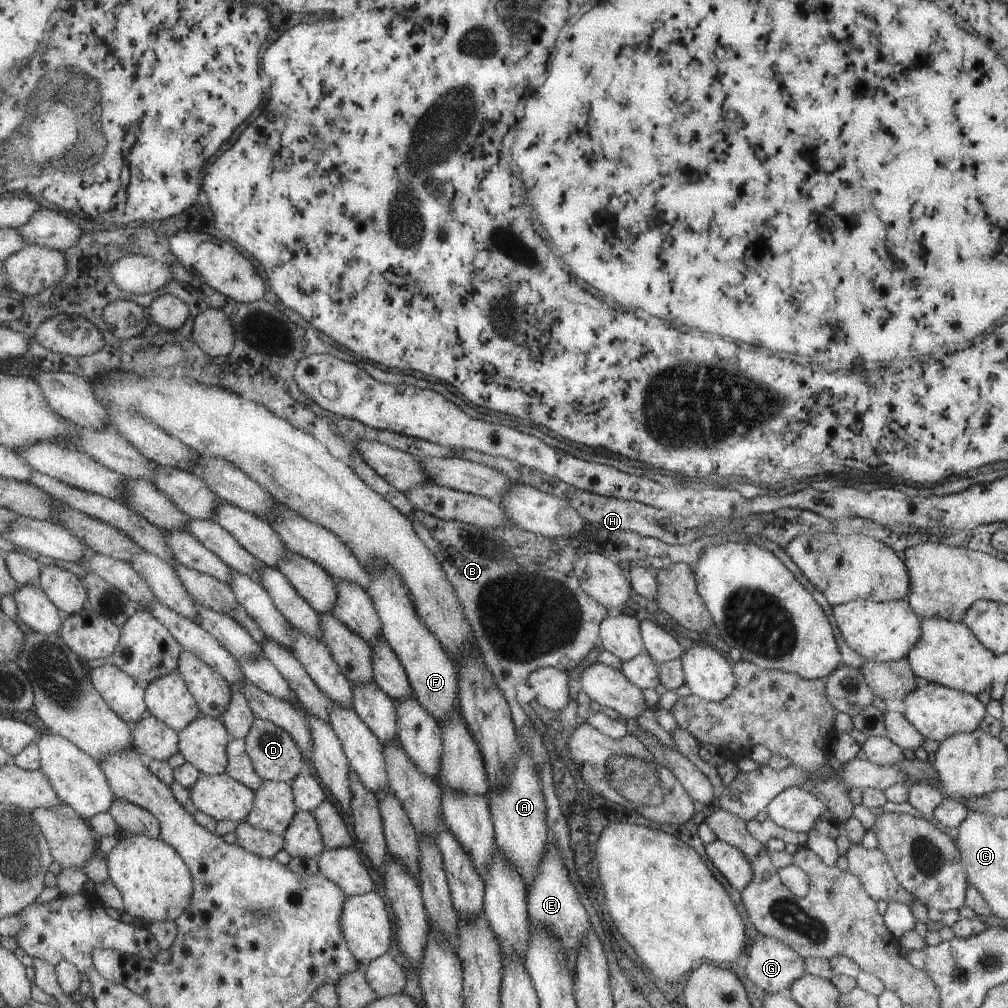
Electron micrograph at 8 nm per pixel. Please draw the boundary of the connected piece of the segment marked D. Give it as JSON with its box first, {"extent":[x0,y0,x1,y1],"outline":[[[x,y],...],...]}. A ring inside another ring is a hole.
{"extent":[245,716,306,783],"outline":[[[257,716],[257,720],[253,722],[253,728],[245,739],[255,770],[263,780],[291,783],[302,772],[305,772],[306,760],[297,742],[287,730],[283,730],[274,722]]]}

